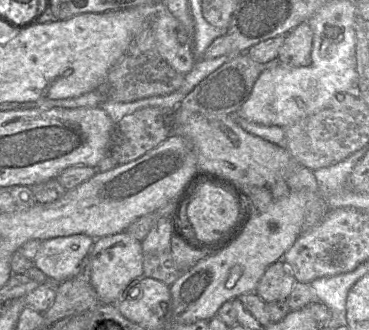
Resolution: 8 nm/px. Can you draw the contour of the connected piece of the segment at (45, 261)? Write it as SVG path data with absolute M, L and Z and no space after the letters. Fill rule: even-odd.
M84 234L43 240L33 260L34 267L56 283L62 283L74 277L94 241Z

